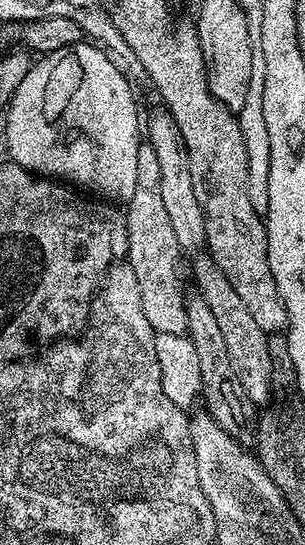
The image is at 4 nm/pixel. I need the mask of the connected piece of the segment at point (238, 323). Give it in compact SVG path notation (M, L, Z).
M209 255L198 256L195 260L195 281L199 284L198 296L209 303L209 311L213 311L213 319L221 326L221 336L225 338L225 351L229 351L229 363L233 363L233 375L237 375L237 383L249 395L249 399L256 407L263 407L271 399L271 379L273 366L269 347L268 333L261 331L257 323L253 323L253 315L245 308L245 303L237 296L237 291L229 287L229 279L221 275L221 267Z

